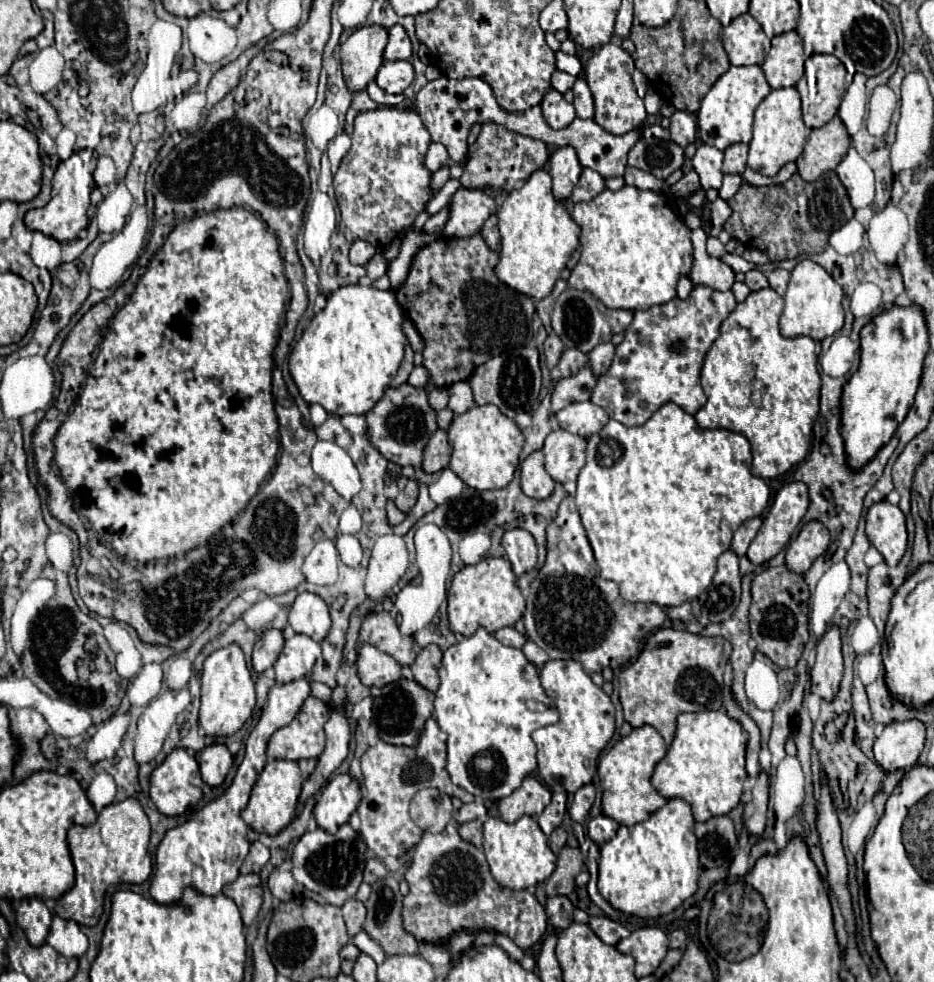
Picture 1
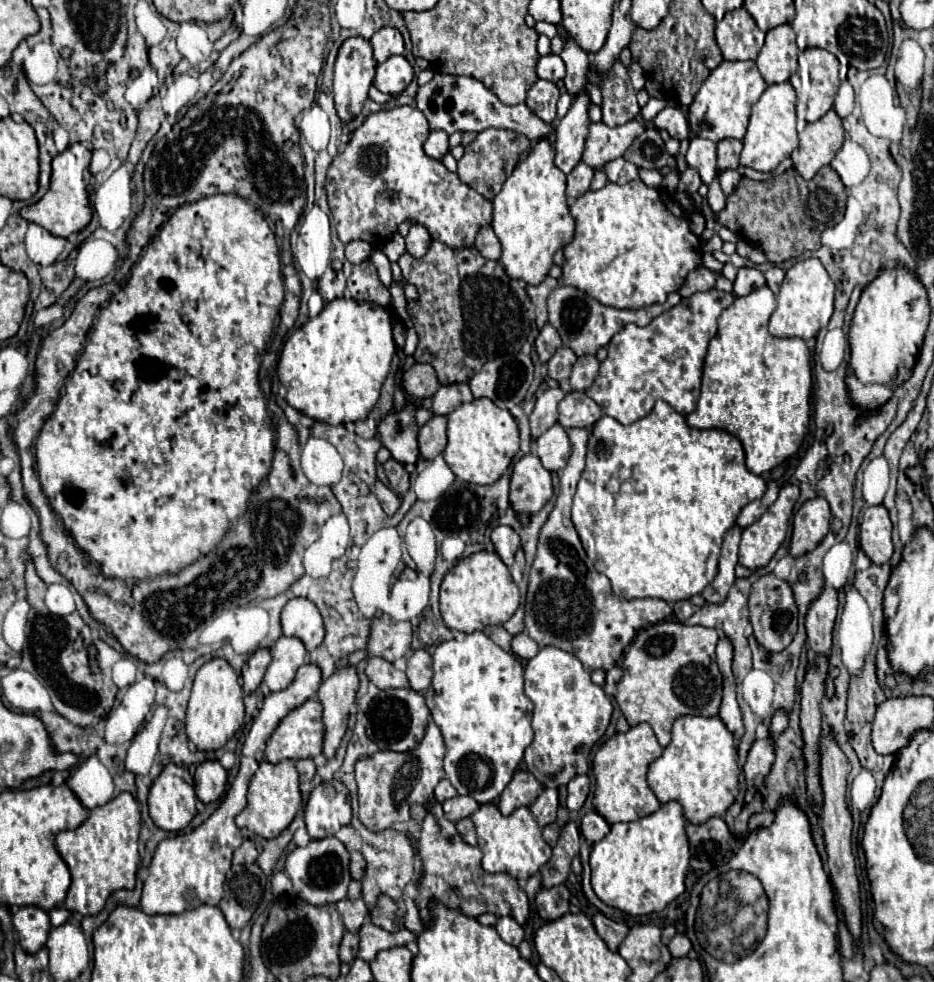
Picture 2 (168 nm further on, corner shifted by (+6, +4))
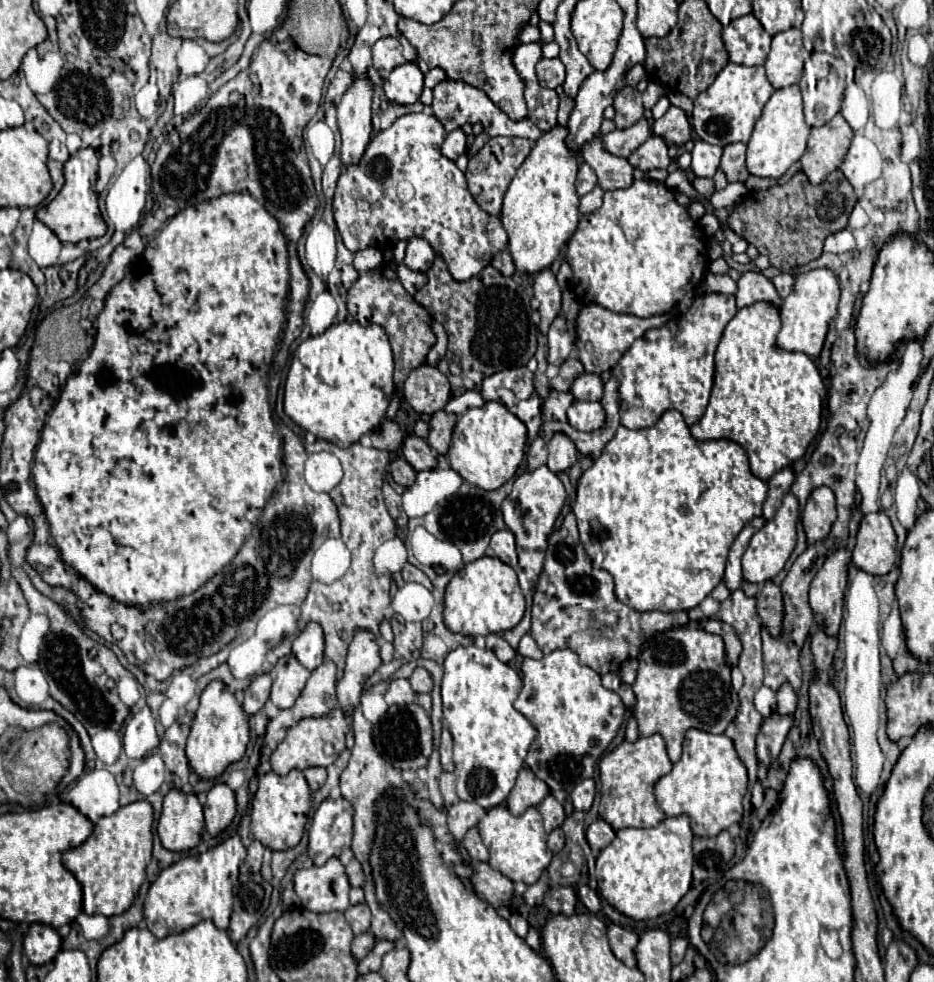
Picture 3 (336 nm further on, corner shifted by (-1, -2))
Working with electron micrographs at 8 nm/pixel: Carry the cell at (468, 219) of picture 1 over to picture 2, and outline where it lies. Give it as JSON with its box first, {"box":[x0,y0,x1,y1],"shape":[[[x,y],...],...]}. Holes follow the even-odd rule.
{"box":[325,106,493,248],"shape":[[[395,106],[391,110],[369,114],[365,122],[351,134],[347,148],[333,158],[325,184],[329,208],[337,224],[341,242],[347,244],[351,240],[365,240],[375,248],[381,248],[385,240],[389,240],[397,232],[397,226],[403,220],[411,218],[413,222],[429,228],[429,234],[435,240],[441,240],[451,248],[463,248],[473,244],[475,234],[481,226],[491,224],[493,204],[485,196],[463,184],[457,174],[447,172],[441,160],[433,160],[423,152],[423,142],[427,140],[429,132],[431,130],[423,112],[419,112],[415,106]]]}

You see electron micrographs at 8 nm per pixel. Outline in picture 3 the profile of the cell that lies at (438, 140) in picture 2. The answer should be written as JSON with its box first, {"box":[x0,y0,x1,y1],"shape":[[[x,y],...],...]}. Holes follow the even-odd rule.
{"box":[442,128,468,160],"shape":[[[462,128],[450,132],[450,134],[446,136],[444,144],[442,144],[442,154],[444,154],[446,158],[450,158],[450,160],[456,160],[460,154],[466,152],[466,140],[468,140],[468,138],[466,138],[466,134],[464,134]]]}

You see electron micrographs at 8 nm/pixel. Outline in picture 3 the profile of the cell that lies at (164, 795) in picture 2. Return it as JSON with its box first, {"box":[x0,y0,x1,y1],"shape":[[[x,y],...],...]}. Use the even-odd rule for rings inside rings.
{"box":[158,790,204,852],"shape":[[[170,790],[164,798],[162,816],[158,822],[158,836],[166,850],[186,852],[200,844],[204,828],[204,814],[196,794]]]}

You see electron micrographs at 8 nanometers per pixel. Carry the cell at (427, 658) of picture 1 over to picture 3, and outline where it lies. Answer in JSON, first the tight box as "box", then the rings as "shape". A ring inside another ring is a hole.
{"box":[410,668,432,692],"shape":[[[416,668],[410,676],[410,684],[414,692],[432,692],[432,676],[426,668]]]}

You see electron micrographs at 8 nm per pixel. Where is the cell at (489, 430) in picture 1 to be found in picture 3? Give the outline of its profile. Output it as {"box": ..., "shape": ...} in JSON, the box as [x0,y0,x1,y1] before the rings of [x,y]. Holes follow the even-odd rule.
{"box":[448,402,526,490],"shape":[[[486,402],[482,408],[470,408],[456,422],[448,460],[466,482],[484,490],[496,490],[516,474],[524,460],[524,448],[526,426],[502,402]]]}

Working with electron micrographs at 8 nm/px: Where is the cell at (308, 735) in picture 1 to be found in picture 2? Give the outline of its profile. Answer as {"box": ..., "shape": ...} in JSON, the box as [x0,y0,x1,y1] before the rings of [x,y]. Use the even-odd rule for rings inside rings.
{"box":[265,698,323,764],"shape":[[[317,698],[303,702],[299,708],[291,710],[275,728],[267,740],[265,756],[271,764],[285,758],[317,758],[323,746],[323,724],[321,724],[321,704]]]}

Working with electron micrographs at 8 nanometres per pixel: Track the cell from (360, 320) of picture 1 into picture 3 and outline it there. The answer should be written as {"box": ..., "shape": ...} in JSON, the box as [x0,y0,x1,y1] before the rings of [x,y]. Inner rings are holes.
{"box":[284,322,394,446],"shape":[[[358,322],[334,324],[324,334],[310,336],[296,348],[286,378],[284,412],[292,418],[294,424],[306,432],[312,432],[316,438],[334,442],[336,446],[352,446],[364,434],[372,434],[384,420],[386,408],[394,394],[392,370],[392,348],[382,326],[372,324],[364,328]]]}

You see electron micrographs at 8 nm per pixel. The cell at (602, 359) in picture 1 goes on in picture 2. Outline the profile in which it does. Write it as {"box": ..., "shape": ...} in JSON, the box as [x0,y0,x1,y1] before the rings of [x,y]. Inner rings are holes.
{"box":[571,356,599,390],"shape":[[[581,356],[571,374],[571,390],[587,390],[599,372],[597,356]]]}

